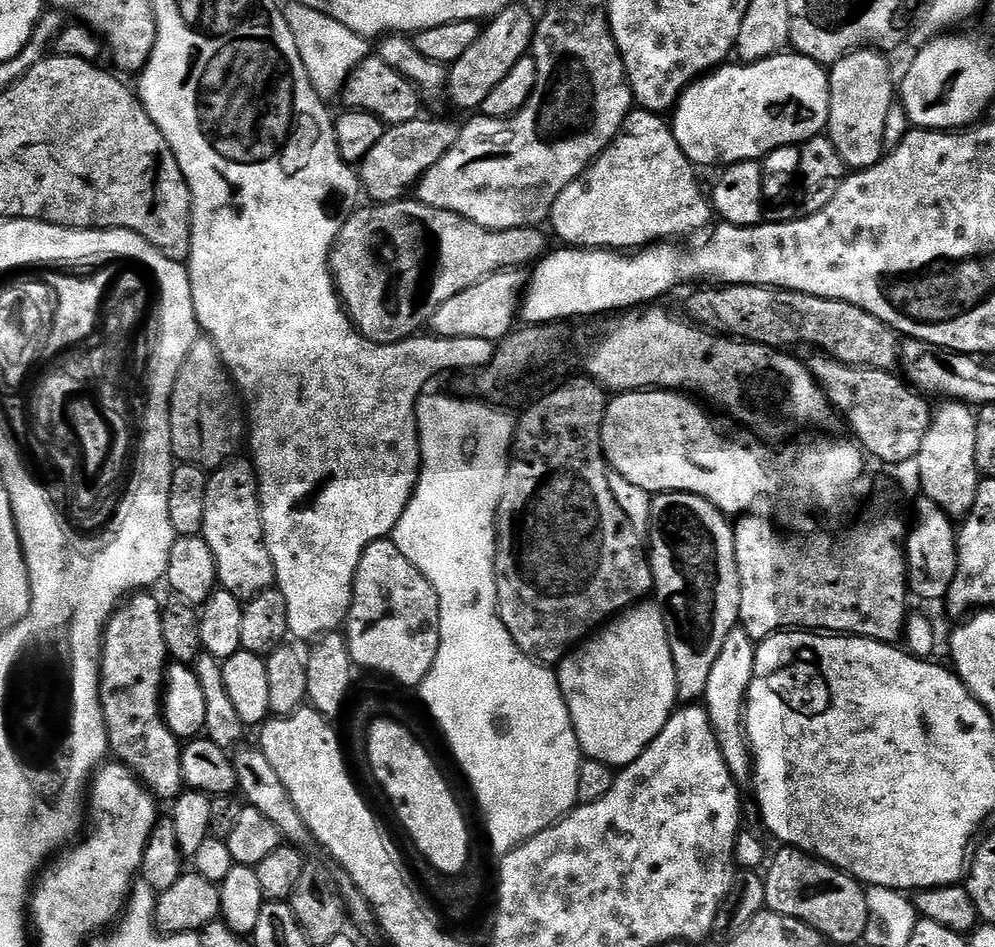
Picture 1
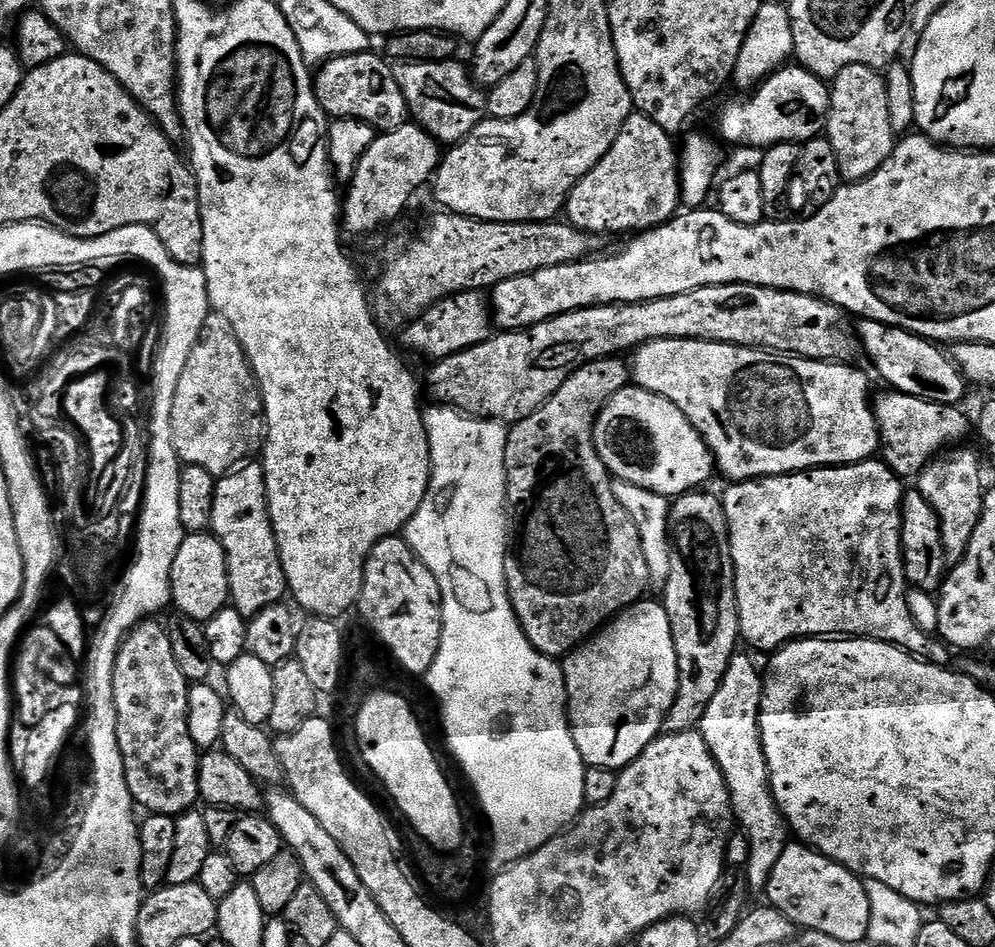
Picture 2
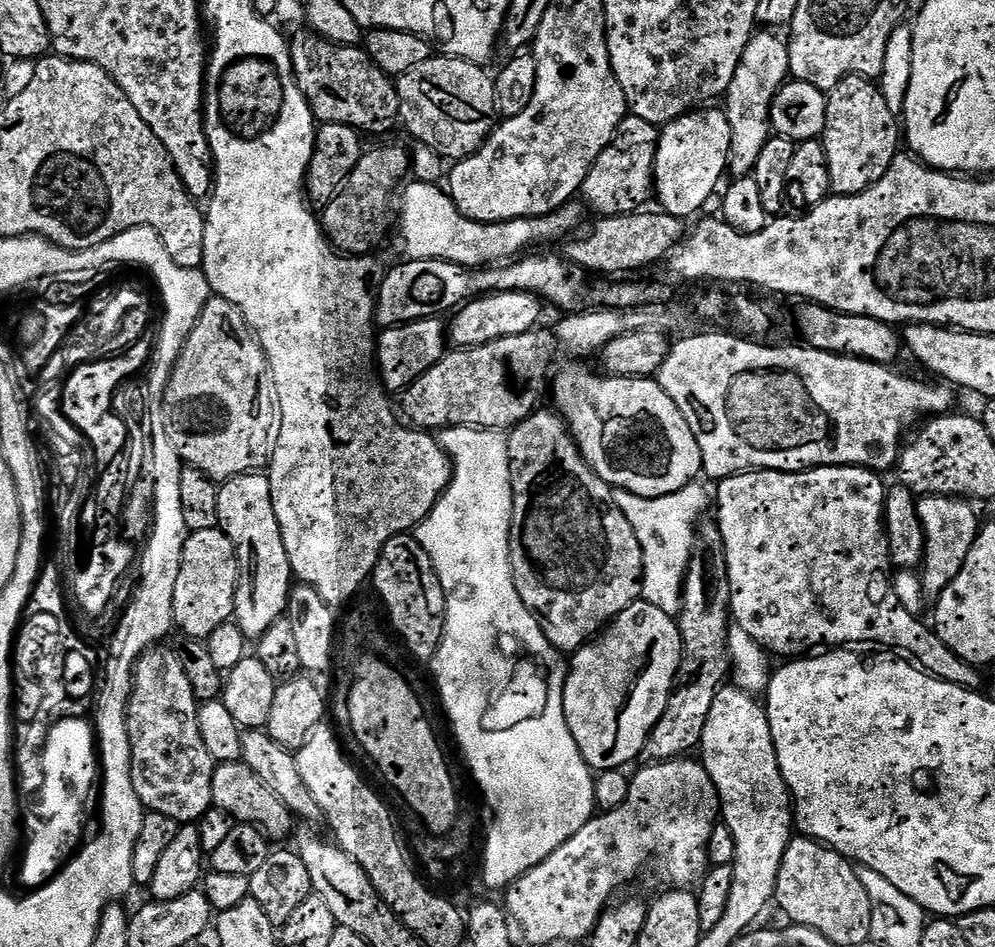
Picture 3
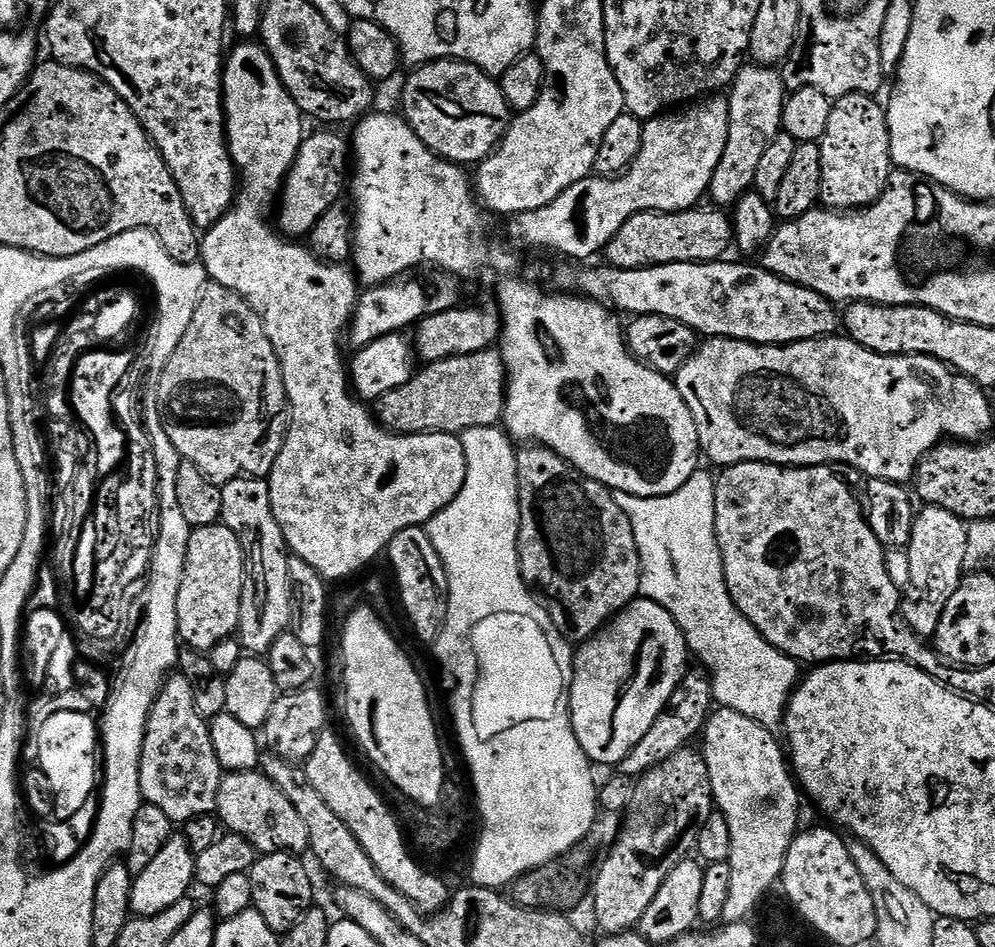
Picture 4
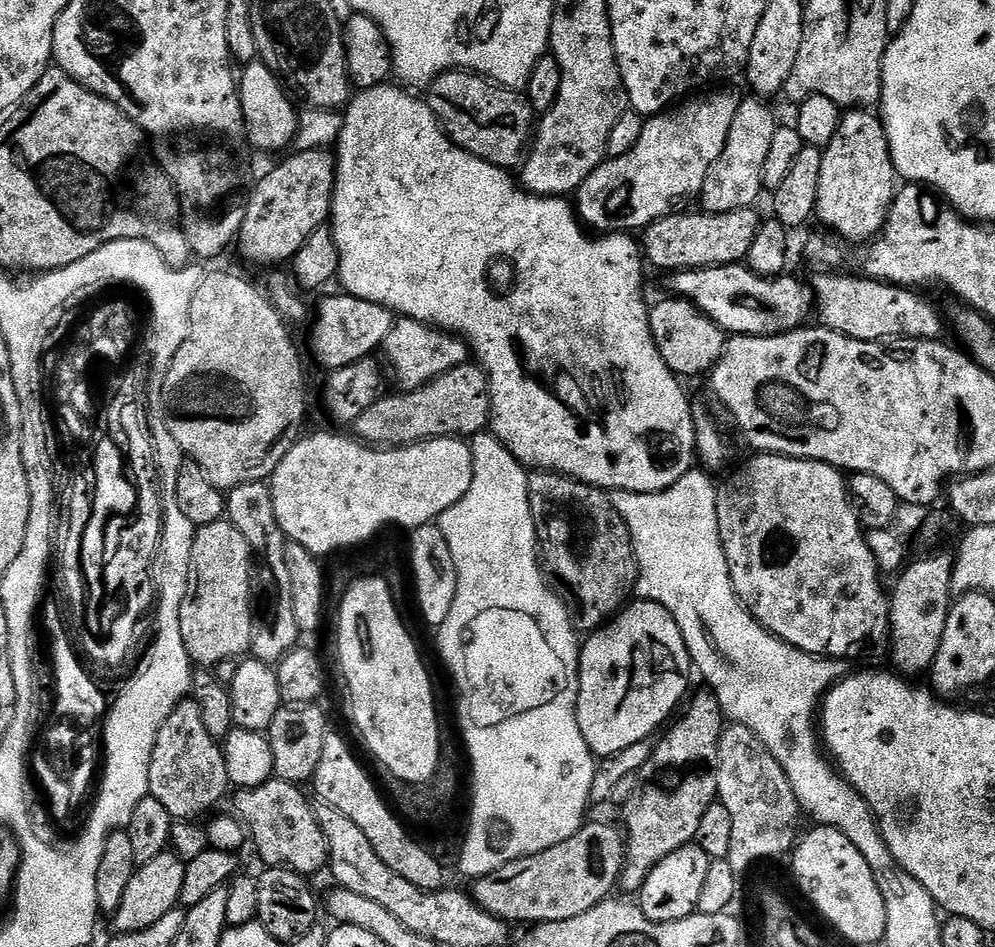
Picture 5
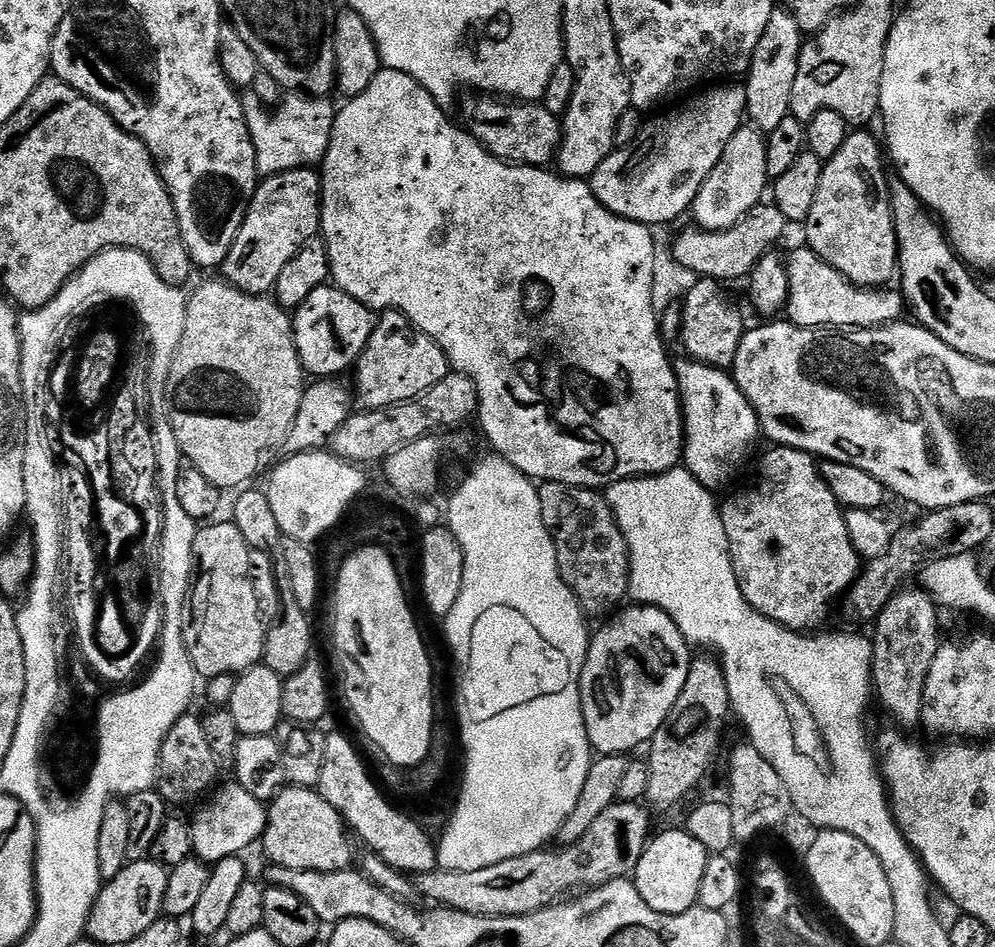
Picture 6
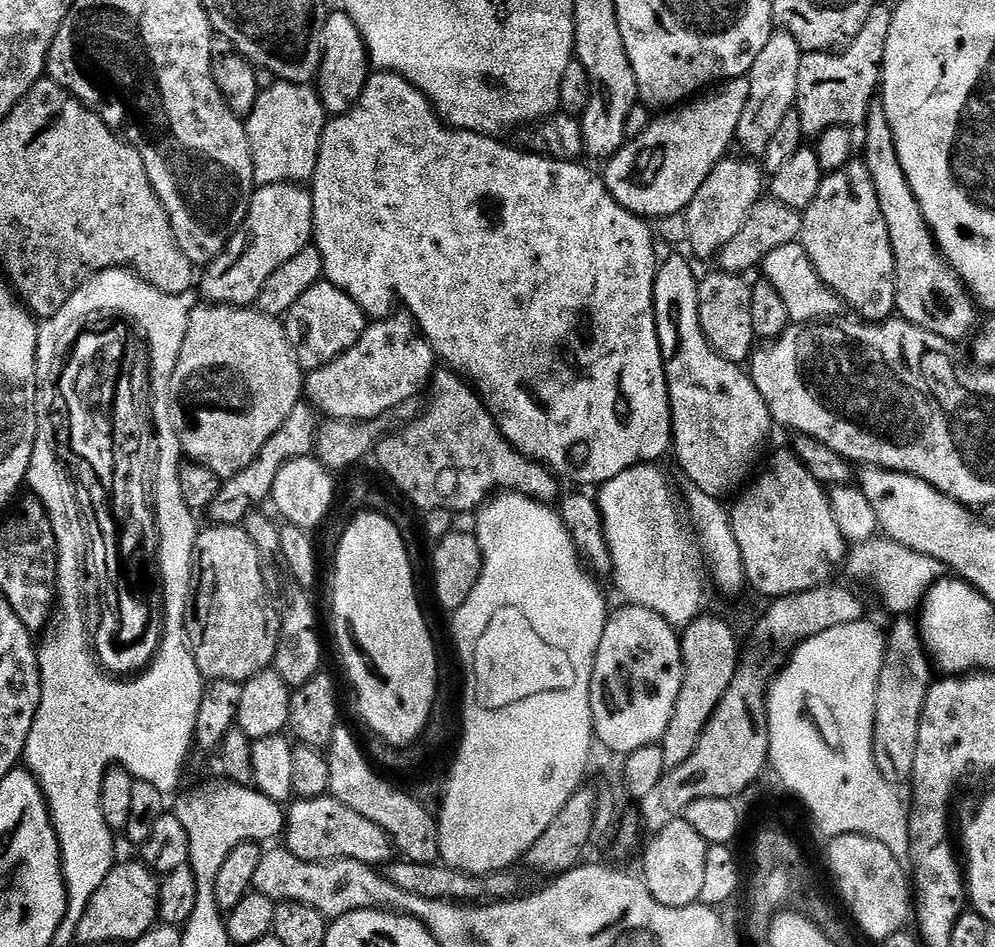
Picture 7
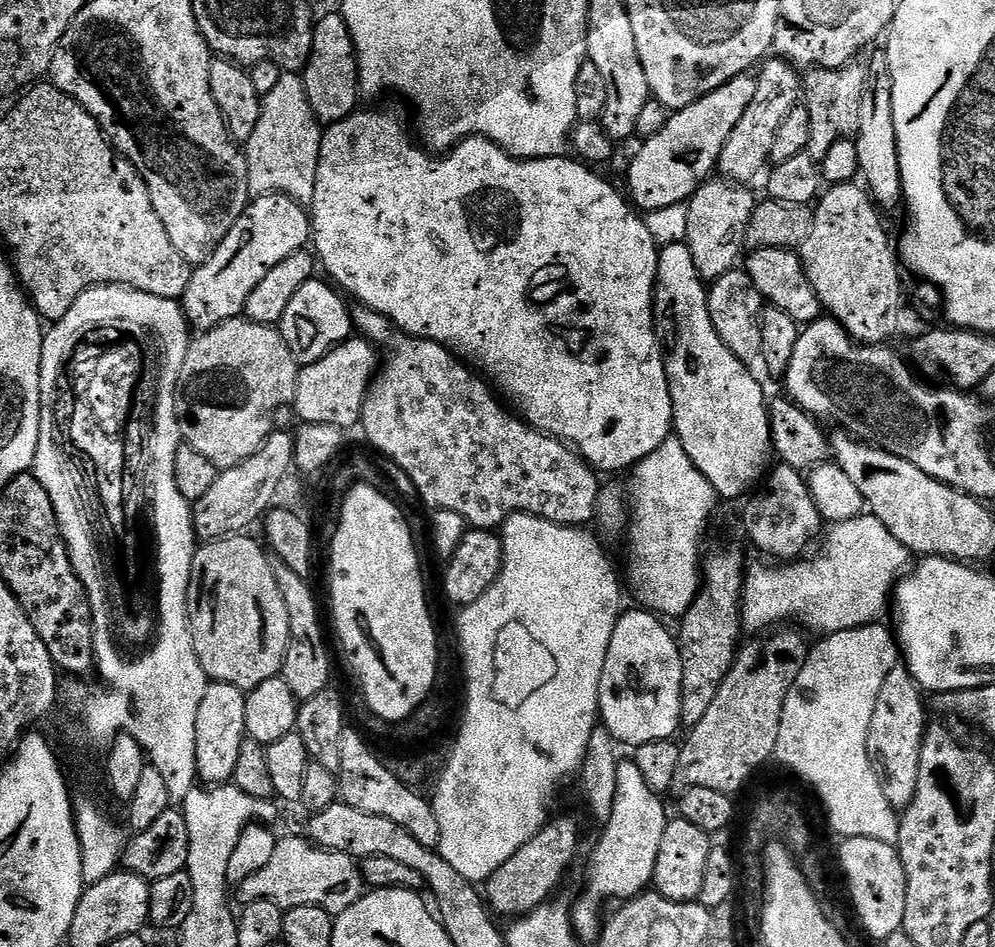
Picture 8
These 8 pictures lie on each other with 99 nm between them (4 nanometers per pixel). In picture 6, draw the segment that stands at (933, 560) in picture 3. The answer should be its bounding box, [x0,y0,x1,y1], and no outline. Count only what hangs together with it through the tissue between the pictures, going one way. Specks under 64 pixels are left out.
[870,587,942,730]

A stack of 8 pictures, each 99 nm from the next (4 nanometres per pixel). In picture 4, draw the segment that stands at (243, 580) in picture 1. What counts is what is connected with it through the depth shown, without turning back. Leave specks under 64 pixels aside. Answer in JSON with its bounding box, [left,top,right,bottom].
[222,476,292,658]

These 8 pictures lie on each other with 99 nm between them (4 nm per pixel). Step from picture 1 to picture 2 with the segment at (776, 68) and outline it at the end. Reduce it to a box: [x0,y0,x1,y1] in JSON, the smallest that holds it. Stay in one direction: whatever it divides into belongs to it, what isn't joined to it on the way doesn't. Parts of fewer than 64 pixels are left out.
[719,66,830,150]

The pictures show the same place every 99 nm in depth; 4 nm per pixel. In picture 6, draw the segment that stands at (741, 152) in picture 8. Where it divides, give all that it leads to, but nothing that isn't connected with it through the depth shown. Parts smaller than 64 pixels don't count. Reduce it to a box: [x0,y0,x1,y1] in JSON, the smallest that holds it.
[744,10,802,134]

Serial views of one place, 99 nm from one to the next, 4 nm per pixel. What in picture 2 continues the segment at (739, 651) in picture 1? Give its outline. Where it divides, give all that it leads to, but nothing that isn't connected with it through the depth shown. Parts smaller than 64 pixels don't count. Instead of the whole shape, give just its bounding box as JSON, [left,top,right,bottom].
[698,656,790,890]

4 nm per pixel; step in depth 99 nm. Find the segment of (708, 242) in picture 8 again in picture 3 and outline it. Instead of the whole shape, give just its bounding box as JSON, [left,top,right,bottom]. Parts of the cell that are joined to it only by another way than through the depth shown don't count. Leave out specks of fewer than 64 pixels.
[726,30,790,178]

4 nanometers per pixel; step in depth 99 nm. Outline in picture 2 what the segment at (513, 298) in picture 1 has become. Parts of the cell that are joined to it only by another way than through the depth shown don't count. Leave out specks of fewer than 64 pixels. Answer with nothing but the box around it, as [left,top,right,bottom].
[398,292,494,361]

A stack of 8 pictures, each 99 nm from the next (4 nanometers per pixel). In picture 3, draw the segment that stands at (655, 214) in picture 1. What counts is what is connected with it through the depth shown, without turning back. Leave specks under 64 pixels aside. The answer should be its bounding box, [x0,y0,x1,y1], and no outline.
[582,114,660,217]

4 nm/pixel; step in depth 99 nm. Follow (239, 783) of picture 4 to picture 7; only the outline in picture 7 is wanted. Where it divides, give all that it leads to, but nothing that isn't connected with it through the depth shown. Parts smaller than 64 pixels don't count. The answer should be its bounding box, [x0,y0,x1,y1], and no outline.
[282,794,394,866]

